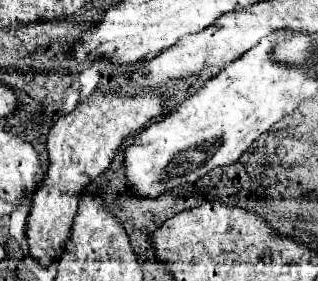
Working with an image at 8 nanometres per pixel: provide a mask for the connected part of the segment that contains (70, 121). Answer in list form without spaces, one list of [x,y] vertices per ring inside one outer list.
[[[114,93],[92,95],[90,99],[76,105],[68,115],[62,115],[48,135],[48,171],[34,193],[34,203],[28,215],[28,247],[30,257],[48,265],[56,261],[56,251],[68,241],[72,221],[78,211],[78,201],[88,183],[92,183],[104,169],[110,167],[120,143],[130,135],[140,131],[152,117],[162,113],[164,99],[154,93],[142,93],[134,97],[120,97]]]

